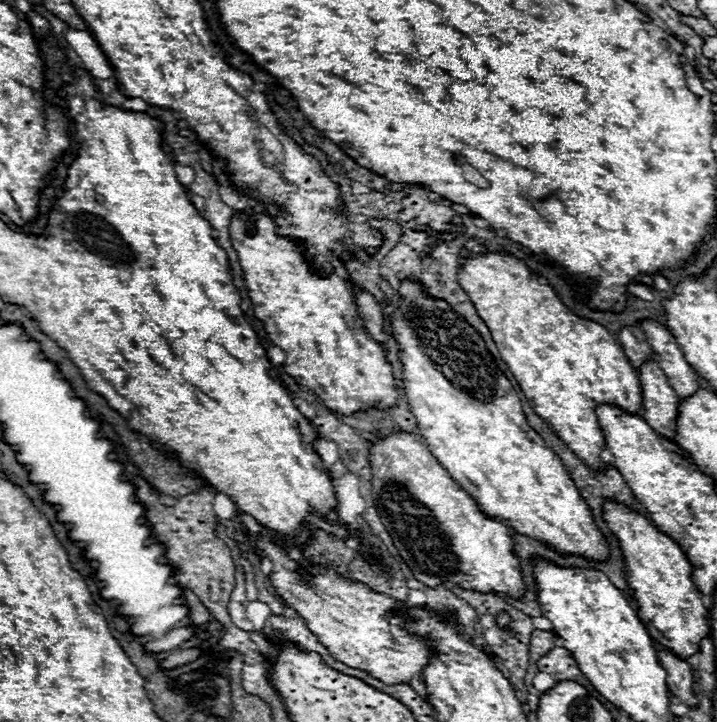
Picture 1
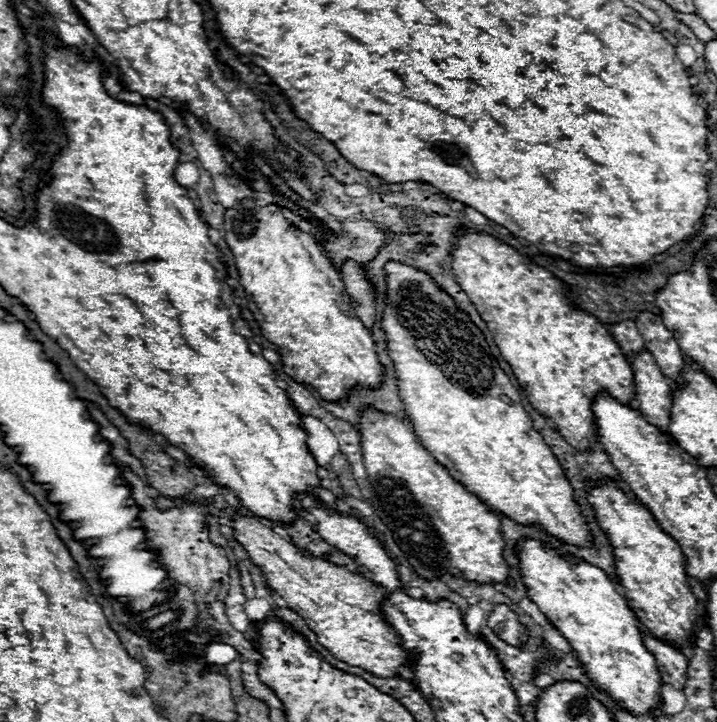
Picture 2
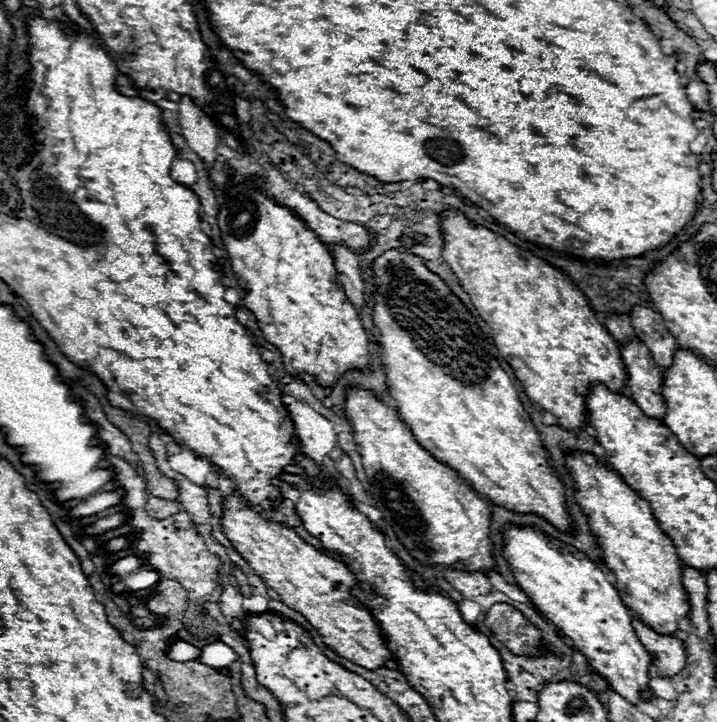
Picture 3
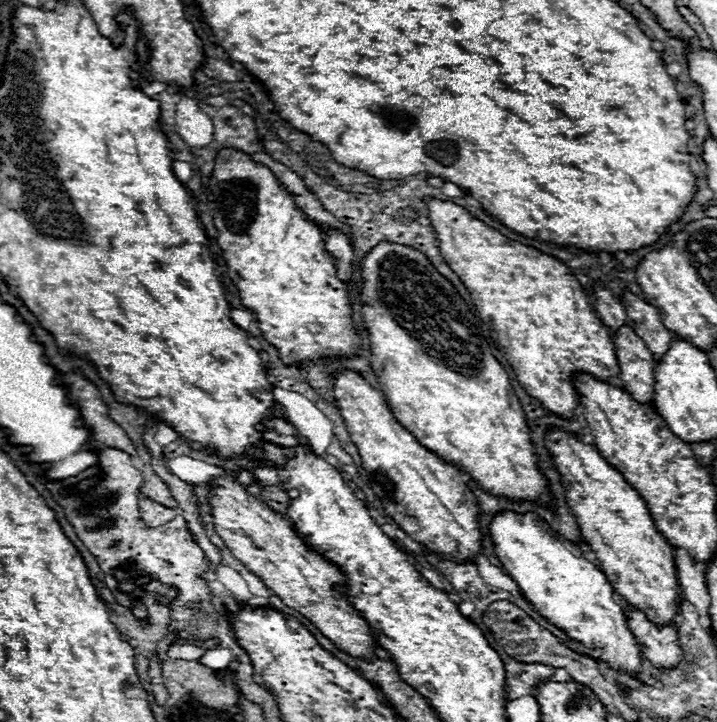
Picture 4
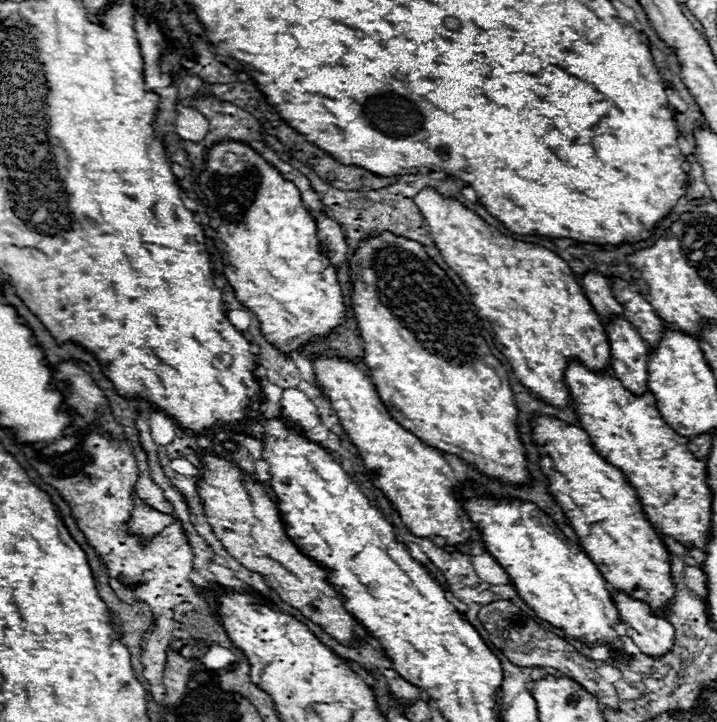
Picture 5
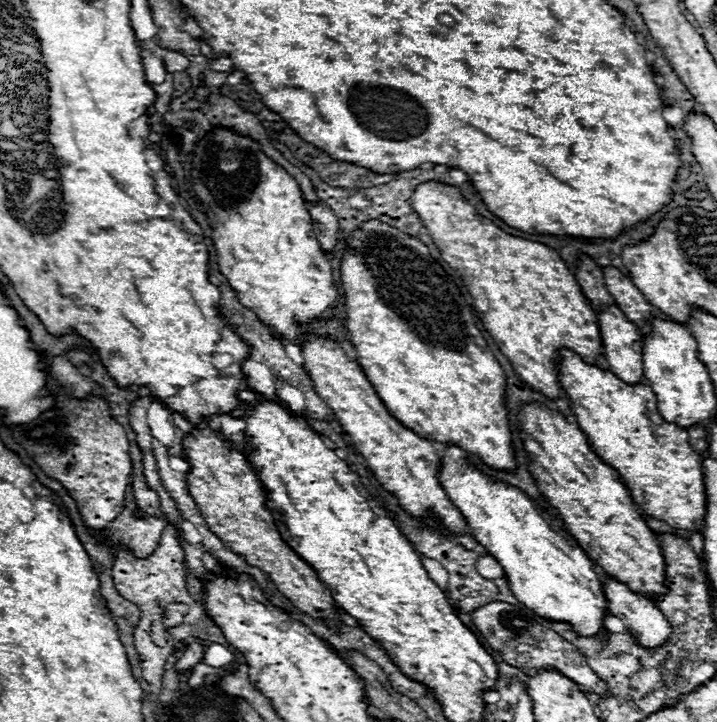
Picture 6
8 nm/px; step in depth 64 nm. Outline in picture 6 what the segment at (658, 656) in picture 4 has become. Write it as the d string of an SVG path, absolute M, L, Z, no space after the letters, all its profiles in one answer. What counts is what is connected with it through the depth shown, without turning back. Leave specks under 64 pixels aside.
M602 574L602 586L604 586L604 590L606 590L606 602L610 602L610 606L608 606L610 614L618 616L618 618L626 624L626 628L638 638L638 642L640 642L644 648L658 648L658 646L662 646L662 644L668 640L672 628L670 628L668 620L662 616L662 612L654 606L652 600L648 600L648 598L644 598L644 596L632 592L626 584L616 582L616 580L610 578L608 574Z

